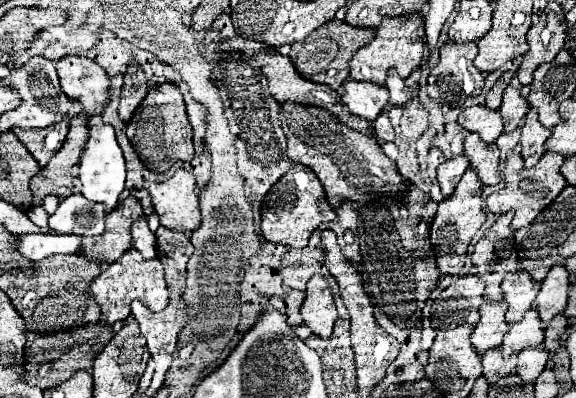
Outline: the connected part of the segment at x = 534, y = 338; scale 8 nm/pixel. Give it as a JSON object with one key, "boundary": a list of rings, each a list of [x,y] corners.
{"boundary":[[[531,307],[525,317],[519,323],[513,323],[509,333],[503,339],[501,351],[503,357],[509,357],[513,353],[523,351],[525,347],[537,347],[543,343],[545,339],[545,325],[539,319],[539,311],[535,311],[535,307]]]}

